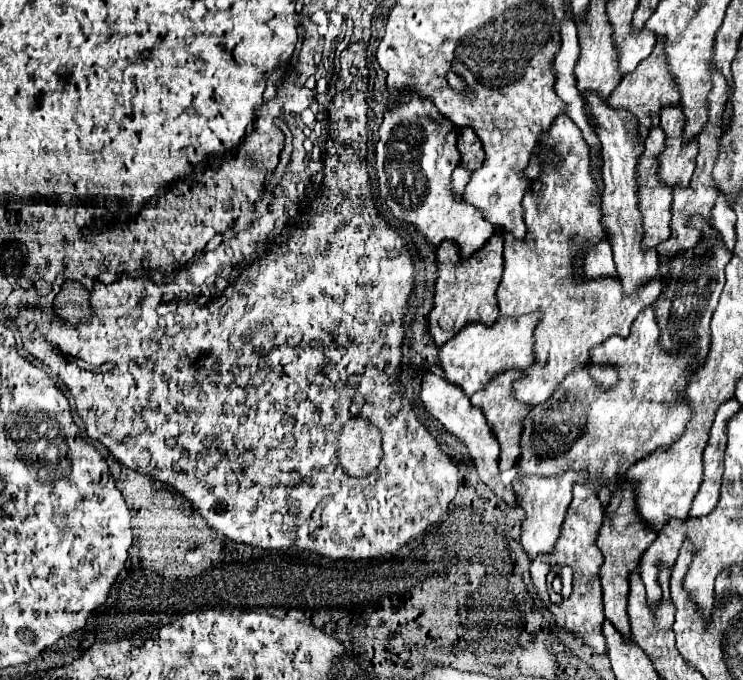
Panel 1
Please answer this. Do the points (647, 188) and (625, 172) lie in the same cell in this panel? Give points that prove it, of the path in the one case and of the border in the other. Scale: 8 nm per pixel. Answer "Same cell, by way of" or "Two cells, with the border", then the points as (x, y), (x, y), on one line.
Two cells, with the border (642, 141), (644, 150), (638, 159), (636, 169), (638, 209), (641, 213), (640, 243), (643, 250), (656, 248)

